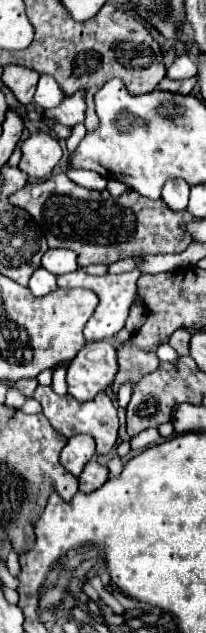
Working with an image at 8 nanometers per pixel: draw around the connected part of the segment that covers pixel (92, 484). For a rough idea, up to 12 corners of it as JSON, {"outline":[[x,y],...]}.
{"outline":[[86,465],[80,491],[92,493],[108,481],[106,465]]}

